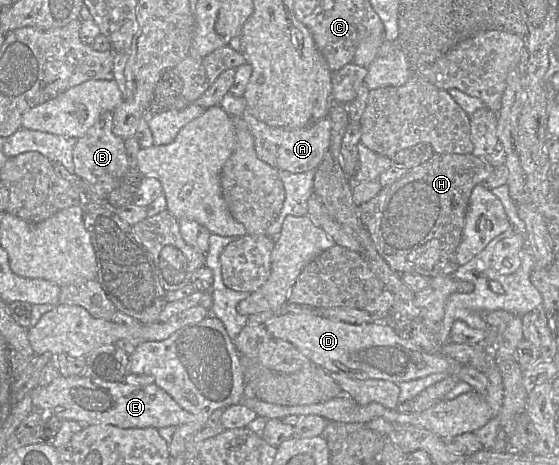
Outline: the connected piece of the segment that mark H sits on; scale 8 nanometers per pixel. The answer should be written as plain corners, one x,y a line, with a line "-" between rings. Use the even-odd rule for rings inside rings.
434,154
427,162
422,163
414,168
409,169
407,174
403,176
401,179
398,181
394,182
391,185
383,187
383,189
379,192
377,196
369,200
368,202
362,204
359,206
360,209
360,217
367,228
370,237
378,251
378,253
381,255
381,257
388,263
388,265
398,272
399,274
404,274
404,273
410,273
410,274
417,274
417,275
422,275
422,276
428,276
428,277
436,277
436,276
441,276
441,275
453,275
454,272
459,268
459,264
457,261
457,248
461,242
462,239
462,232
465,224
465,216
466,212
468,209
469,205
469,199
472,193
473,188
478,185
482,184
487,180
487,178
492,174
494,171
494,167
492,167
485,159
484,157
477,157
473,154
465,154
465,155
460,155
460,154
-
432,239
438,239
442,246
441,246
441,253
440,253
440,258
438,262
434,265
433,268
431,269
425,269
420,267
419,265
416,265
412,262
409,261
408,255
418,247
424,245
428,241

